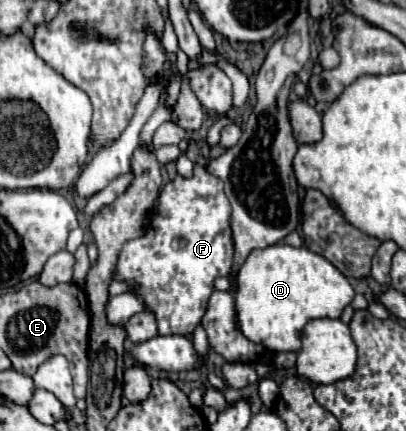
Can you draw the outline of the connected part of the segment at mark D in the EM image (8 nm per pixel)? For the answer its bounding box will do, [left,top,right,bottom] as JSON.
[236,243,354,353]

